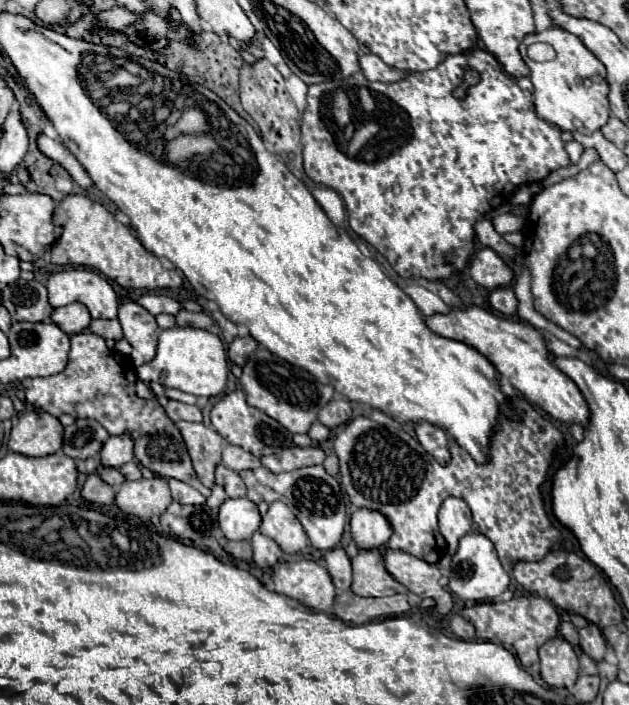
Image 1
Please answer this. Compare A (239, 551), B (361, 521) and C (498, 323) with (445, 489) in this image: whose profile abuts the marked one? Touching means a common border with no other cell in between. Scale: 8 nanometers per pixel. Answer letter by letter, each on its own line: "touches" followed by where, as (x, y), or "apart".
A: apart
B: touches (382, 515)
C: touches (532, 404)

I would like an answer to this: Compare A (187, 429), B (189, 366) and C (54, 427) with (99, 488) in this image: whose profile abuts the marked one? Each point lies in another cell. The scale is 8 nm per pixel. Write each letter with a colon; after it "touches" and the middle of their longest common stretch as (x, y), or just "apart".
A: apart
B: apart
C: apart

